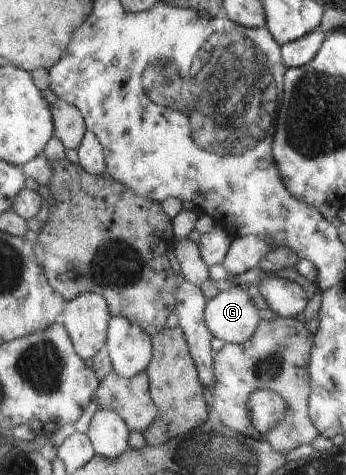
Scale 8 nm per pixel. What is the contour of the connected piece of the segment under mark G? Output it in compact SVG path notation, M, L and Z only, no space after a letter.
M239 286L221 291L208 300L204 320L213 338L232 344L250 341L261 321L252 296Z

